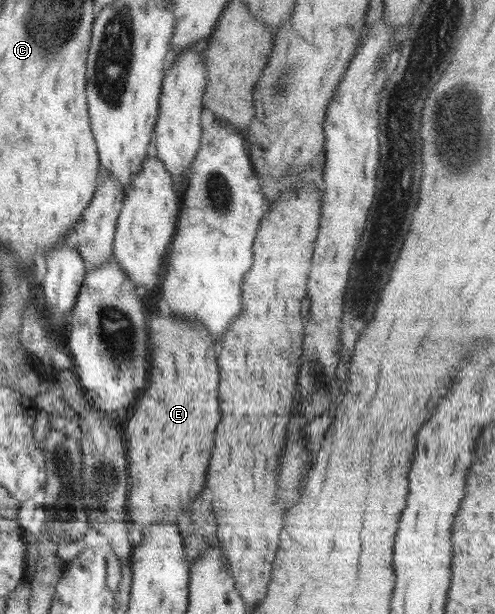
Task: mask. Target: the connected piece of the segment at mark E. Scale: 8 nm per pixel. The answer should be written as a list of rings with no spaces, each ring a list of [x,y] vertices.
[[[151,314],[149,318],[149,338],[151,338],[151,372],[149,372],[149,384],[147,388],[138,394],[135,401],[135,410],[121,424],[124,440],[126,442],[126,456],[128,457],[128,502],[129,506],[129,526],[131,529],[138,529],[142,536],[146,533],[148,526],[159,523],[169,523],[177,527],[178,518],[181,516],[182,508],[188,505],[201,491],[205,488],[206,478],[208,476],[208,468],[210,456],[214,447],[215,429],[221,421],[220,400],[218,395],[218,386],[220,381],[220,370],[216,359],[215,341],[211,338],[211,334],[207,334],[207,330],[203,330],[203,326],[199,322],[191,322],[191,320],[177,320],[172,314]]]

